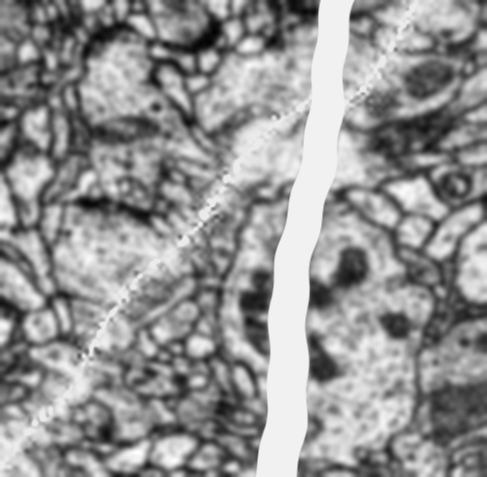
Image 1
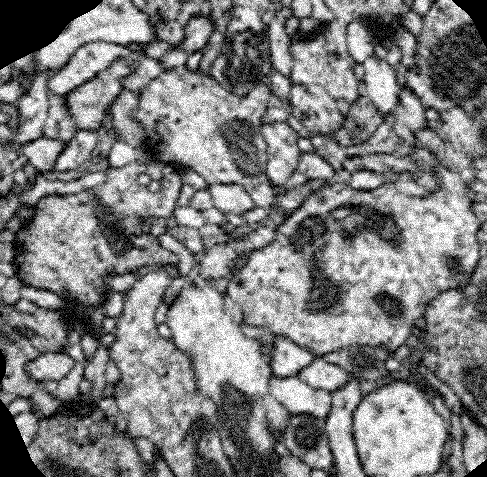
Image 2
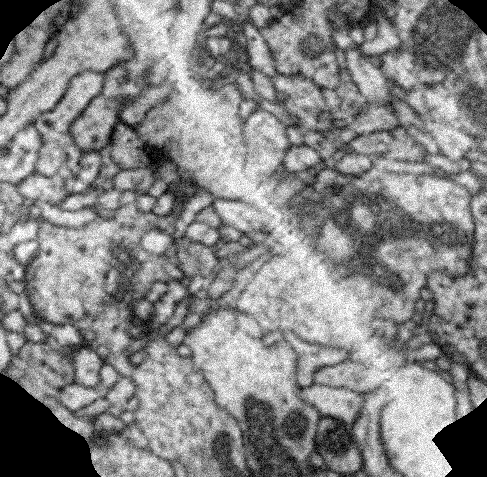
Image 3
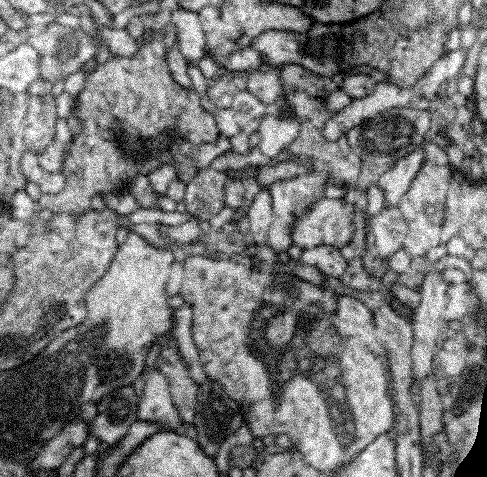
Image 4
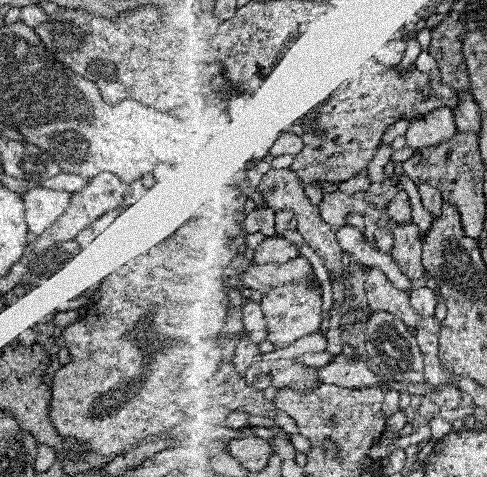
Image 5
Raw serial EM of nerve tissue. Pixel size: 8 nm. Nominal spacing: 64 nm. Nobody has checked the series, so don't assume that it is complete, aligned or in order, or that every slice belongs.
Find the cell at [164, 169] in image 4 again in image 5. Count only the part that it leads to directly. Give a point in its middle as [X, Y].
[290, 143]

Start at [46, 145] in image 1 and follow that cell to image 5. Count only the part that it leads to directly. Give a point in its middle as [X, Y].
[438, 128]

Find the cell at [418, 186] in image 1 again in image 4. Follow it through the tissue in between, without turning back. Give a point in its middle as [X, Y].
[155, 404]

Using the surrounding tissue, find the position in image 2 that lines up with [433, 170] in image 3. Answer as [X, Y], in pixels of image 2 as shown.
[445, 200]

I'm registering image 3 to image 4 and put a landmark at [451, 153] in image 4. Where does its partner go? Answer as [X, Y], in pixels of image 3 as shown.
[266, 6]

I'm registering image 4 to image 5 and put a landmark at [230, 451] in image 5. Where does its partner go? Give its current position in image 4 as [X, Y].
[446, 317]

